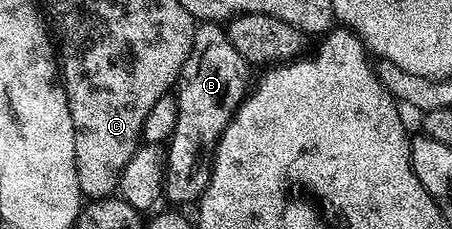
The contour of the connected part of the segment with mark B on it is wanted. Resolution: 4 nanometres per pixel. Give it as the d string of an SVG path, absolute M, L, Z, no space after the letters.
M220 24L197 25L193 46L175 86L179 119L173 136L167 142L166 198L196 202L205 193L213 174L213 152L229 120L247 96L249 72L249 62L239 55L239 51L235 51L235 47L231 47L228 32Z

